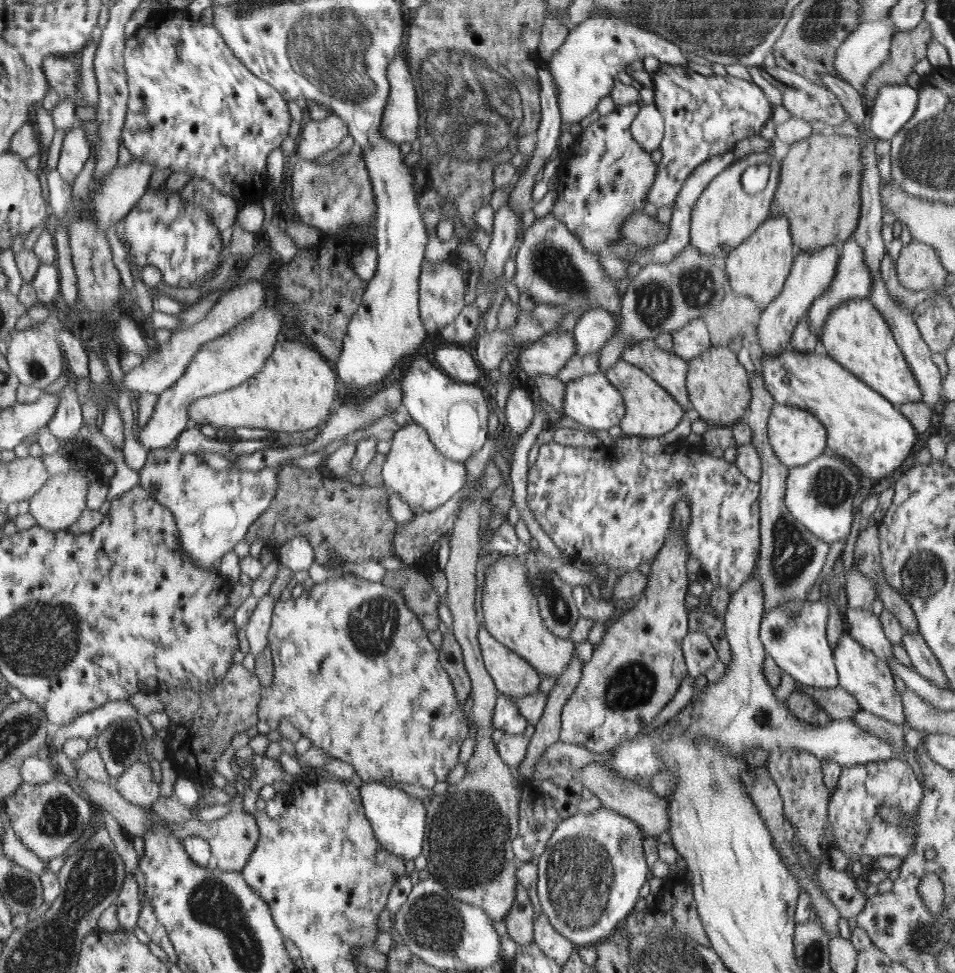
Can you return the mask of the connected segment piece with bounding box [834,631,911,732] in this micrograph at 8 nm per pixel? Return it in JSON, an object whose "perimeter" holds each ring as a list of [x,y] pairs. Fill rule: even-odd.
{"perimeter":[[[846,631],[838,639],[834,649],[834,660],[839,685],[857,700],[862,709],[902,726],[905,732],[911,729],[904,717],[901,693],[894,686],[893,674],[886,661],[882,661],[872,651],[864,648]]]}

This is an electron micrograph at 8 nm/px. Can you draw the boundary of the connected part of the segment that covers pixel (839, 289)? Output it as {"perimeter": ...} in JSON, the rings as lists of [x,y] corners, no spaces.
{"perimeter":[[[852,236],[848,241],[845,241],[840,245],[840,258],[837,261],[836,273],[834,273],[834,279],[832,283],[828,285],[828,289],[816,298],[814,304],[810,305],[808,309],[808,314],[805,318],[808,318],[808,326],[810,330],[816,334],[816,336],[821,336],[822,326],[828,318],[828,314],[840,306],[843,302],[846,302],[850,299],[866,299],[870,295],[870,289],[872,289],[872,273],[869,272],[869,269],[865,266],[864,263],[864,254],[862,254],[862,248],[854,236]]]}

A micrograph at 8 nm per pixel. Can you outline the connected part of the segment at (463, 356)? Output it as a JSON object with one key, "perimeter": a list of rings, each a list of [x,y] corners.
{"perimeter":[[[462,345],[439,348],[435,352],[435,359],[436,365],[460,382],[474,384],[474,380],[478,380],[482,374],[476,360],[464,352]]]}

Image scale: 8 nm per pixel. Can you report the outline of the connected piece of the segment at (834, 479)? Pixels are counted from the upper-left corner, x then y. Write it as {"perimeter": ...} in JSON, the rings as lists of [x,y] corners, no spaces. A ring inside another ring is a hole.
{"perimeter":[[[835,454],[820,457],[805,466],[789,470],[786,480],[785,506],[795,520],[819,540],[832,544],[847,539],[853,523],[854,497],[861,485],[859,474],[842,462]]]}

